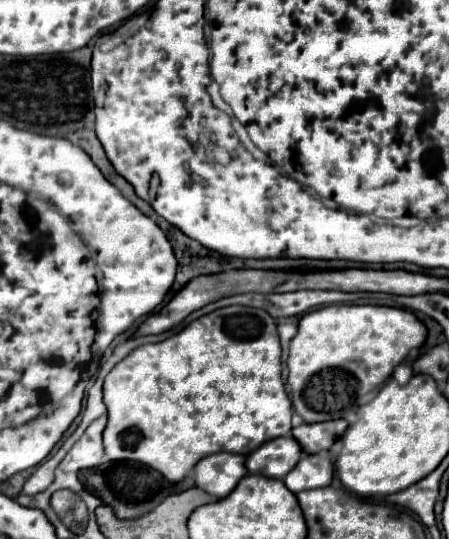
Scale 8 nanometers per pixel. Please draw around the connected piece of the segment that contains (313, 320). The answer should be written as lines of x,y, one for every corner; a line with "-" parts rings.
329,305
311,313
305,313
299,321
299,333
291,341
291,353
287,359
289,385
293,397
293,409
307,423
345,419
353,423
361,395
383,385
393,369
407,357
411,349
419,349
427,339
427,327
407,309
381,307
381,305

